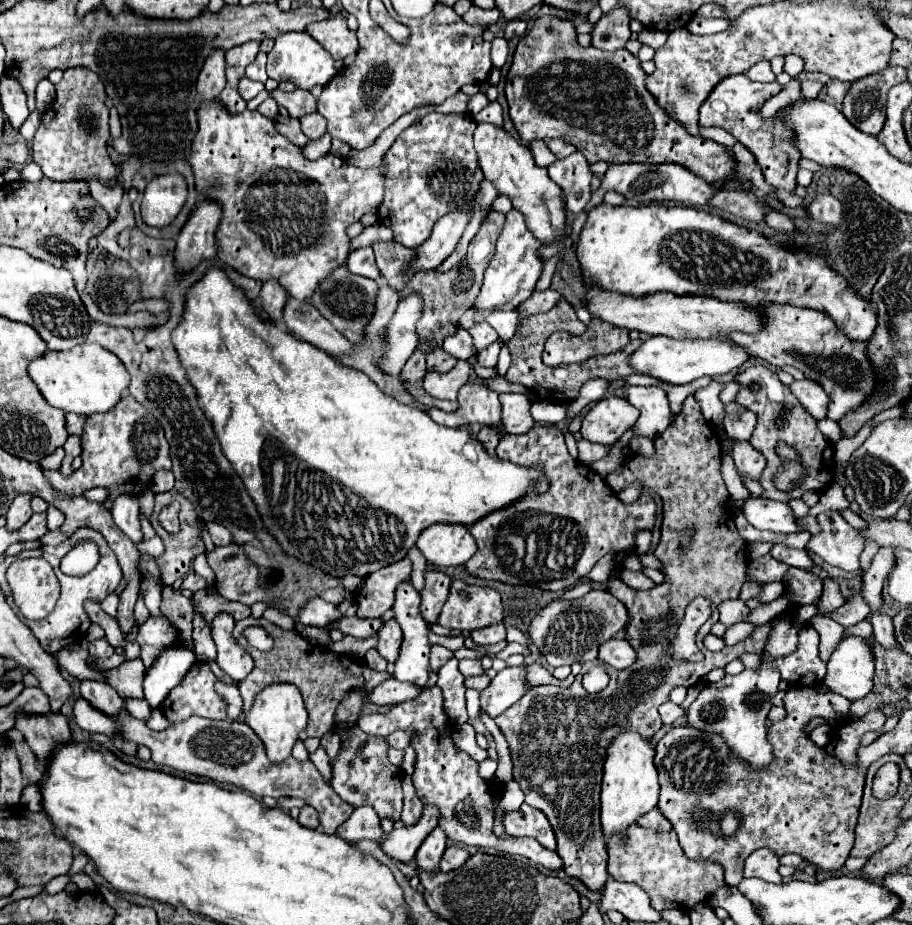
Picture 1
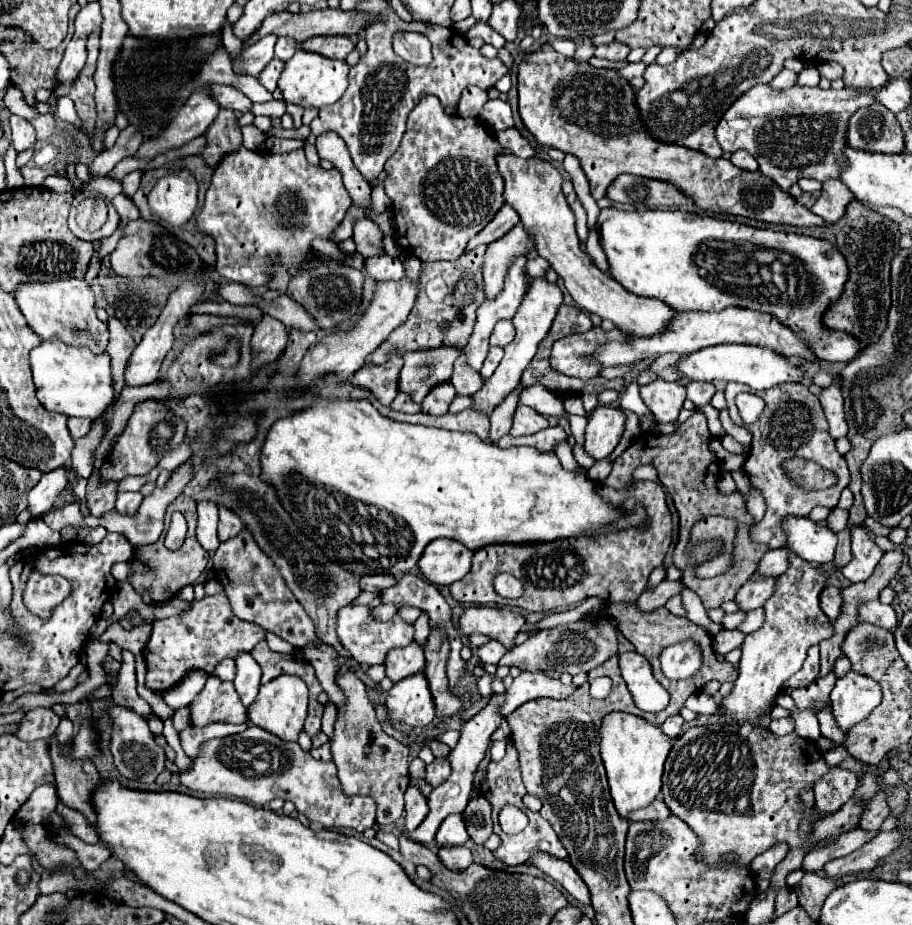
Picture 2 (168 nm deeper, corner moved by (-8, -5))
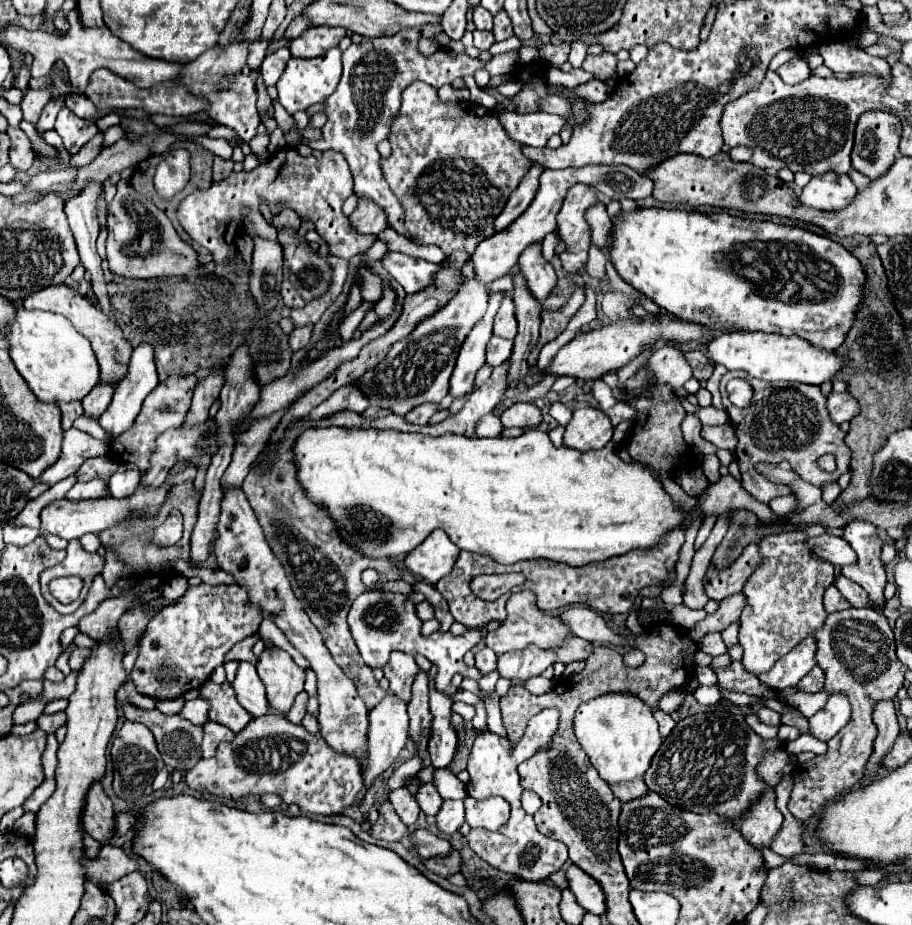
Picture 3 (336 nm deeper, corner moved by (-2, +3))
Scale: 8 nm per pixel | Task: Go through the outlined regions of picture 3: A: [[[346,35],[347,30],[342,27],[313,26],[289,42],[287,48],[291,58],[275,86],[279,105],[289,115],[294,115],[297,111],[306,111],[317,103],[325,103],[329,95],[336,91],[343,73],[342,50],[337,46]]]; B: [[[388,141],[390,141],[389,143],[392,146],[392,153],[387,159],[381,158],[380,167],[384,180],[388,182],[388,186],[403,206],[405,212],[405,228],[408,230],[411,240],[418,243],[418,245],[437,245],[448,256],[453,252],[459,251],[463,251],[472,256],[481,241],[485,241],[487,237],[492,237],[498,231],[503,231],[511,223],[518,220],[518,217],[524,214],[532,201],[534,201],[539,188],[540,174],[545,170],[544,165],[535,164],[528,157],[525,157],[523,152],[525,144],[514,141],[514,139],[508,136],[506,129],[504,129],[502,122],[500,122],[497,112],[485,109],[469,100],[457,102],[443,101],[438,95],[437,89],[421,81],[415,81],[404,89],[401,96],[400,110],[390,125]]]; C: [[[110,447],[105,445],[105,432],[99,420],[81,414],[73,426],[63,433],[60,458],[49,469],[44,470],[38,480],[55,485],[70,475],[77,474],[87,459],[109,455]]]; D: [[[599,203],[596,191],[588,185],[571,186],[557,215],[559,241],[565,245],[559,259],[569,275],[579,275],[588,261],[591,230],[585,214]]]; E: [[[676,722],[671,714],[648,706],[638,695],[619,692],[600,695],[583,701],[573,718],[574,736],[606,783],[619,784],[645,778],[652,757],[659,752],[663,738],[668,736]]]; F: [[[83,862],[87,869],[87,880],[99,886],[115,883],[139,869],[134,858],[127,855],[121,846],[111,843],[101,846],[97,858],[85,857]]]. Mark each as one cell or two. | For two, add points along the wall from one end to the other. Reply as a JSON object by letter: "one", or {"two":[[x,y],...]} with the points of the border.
{"A":{"two":[[336,46],[329,48],[319,56],[309,58],[291,57]]},"B":{"two":[[534,163],[510,193],[503,209],[495,219],[494,227],[497,231]]},"C":{"two":[[73,427],[89,433],[104,440]]},"D":"one","E":{"two":[[655,709],[653,716],[657,723],[658,731],[663,737]]},"F":"one"}

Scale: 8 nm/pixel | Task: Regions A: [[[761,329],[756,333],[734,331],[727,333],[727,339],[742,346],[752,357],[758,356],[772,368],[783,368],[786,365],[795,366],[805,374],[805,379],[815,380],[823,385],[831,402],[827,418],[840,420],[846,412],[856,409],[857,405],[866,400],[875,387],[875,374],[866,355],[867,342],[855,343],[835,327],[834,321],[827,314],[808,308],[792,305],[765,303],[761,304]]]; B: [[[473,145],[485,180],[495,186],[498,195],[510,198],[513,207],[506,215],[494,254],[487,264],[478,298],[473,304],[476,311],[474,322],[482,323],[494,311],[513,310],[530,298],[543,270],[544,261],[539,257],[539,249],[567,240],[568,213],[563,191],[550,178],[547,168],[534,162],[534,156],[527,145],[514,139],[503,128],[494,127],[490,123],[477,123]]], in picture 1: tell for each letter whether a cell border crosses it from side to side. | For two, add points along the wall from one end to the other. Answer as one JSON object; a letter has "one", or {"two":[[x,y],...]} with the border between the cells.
{"A":"one","B":{"two":[[512,209],[522,215],[529,232],[543,246]]}}

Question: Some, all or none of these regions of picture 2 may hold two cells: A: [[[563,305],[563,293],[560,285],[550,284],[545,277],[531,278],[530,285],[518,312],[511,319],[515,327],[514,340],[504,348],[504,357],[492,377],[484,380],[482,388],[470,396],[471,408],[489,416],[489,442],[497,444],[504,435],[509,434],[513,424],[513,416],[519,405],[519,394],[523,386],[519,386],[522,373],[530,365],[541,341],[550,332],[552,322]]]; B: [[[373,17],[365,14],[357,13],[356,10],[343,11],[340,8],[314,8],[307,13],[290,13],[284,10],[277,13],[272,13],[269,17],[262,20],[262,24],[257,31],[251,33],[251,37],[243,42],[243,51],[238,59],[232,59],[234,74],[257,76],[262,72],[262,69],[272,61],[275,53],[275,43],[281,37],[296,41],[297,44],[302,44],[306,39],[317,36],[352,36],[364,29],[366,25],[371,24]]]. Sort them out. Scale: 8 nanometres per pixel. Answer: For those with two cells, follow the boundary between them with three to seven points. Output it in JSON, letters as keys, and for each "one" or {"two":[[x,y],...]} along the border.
{"A":{"two":[[518,386],[502,400],[488,415]]},"B":{"two":[[279,37],[270,33],[244,48]]}}

